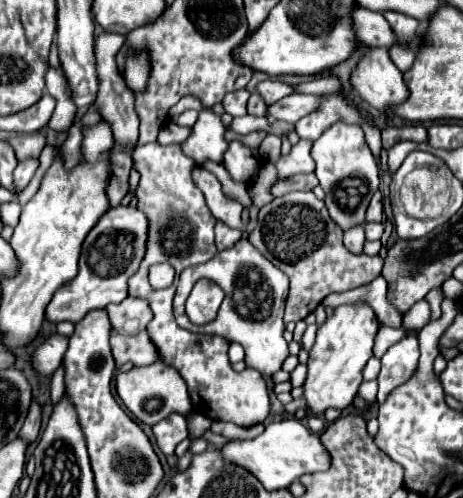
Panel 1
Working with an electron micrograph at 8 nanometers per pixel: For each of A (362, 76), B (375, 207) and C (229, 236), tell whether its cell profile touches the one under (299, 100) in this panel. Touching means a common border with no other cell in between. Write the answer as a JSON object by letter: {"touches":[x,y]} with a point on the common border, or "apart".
{"A":"apart","B":"apart","C":"apart"}

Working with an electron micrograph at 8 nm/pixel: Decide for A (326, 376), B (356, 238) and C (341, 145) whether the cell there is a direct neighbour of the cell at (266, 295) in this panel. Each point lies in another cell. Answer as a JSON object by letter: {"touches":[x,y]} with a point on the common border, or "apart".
{"A":"apart","B":"apart","C":"apart"}

